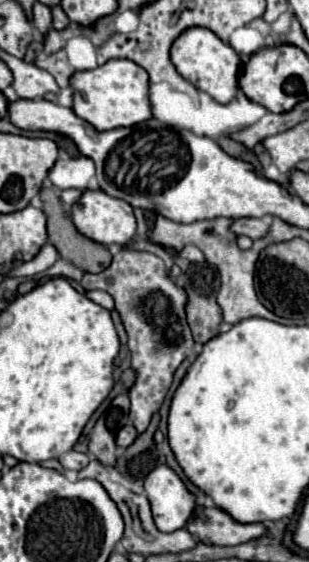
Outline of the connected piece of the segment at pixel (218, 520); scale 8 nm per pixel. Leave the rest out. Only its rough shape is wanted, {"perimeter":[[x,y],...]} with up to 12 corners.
{"perimeter":[[198,507],[186,529],[208,545],[240,545],[268,531],[218,507]]}

